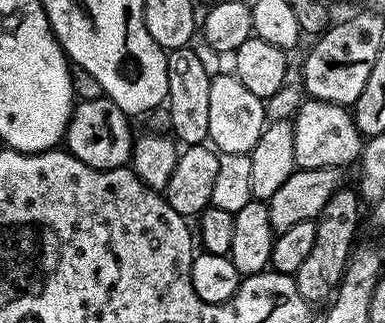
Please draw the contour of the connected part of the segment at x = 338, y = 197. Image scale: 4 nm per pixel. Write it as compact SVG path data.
M341 187L338 192L330 195L326 207L322 207L319 217L315 220L314 247L294 275L296 290L309 303L324 300L327 302L336 296L336 289L340 286L344 269L348 266L348 259L352 256L354 246L357 244L355 243L356 232L360 229L360 221L362 225L362 202L355 188Z

